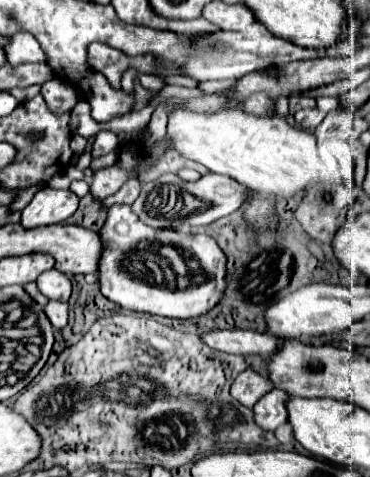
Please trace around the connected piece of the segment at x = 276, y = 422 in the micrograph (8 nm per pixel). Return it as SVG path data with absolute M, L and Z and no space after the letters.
M272 389L270 393L266 393L252 407L254 415L256 415L256 423L266 431L276 431L276 427L280 427L288 419L288 411L286 411L288 399L290 399L290 395L282 389Z

